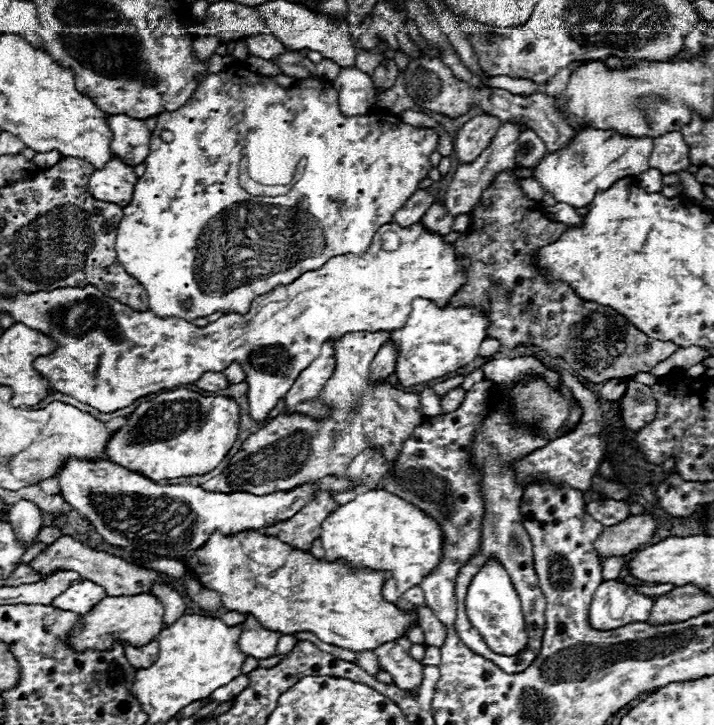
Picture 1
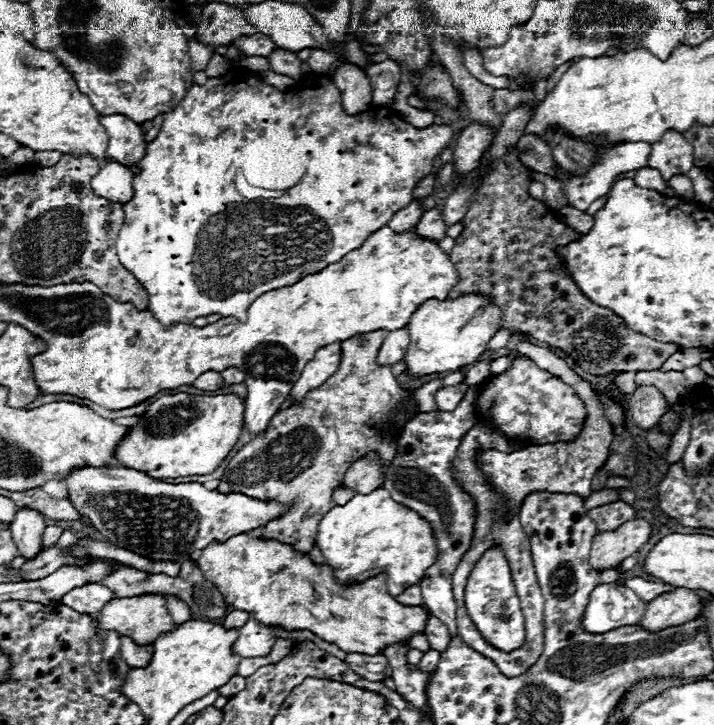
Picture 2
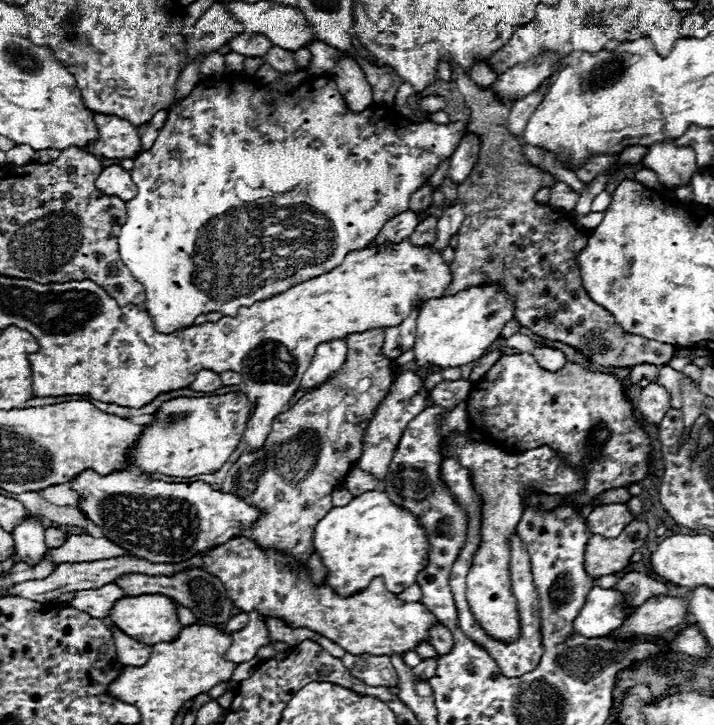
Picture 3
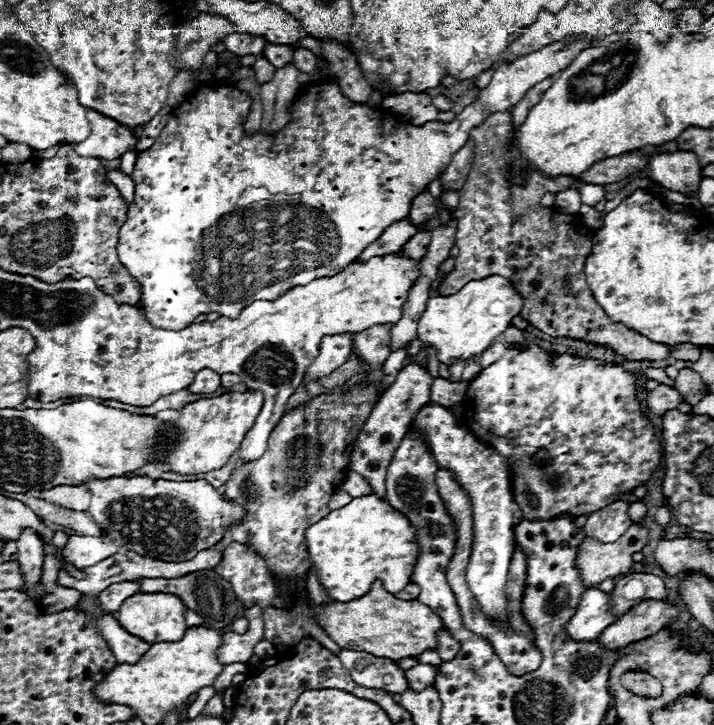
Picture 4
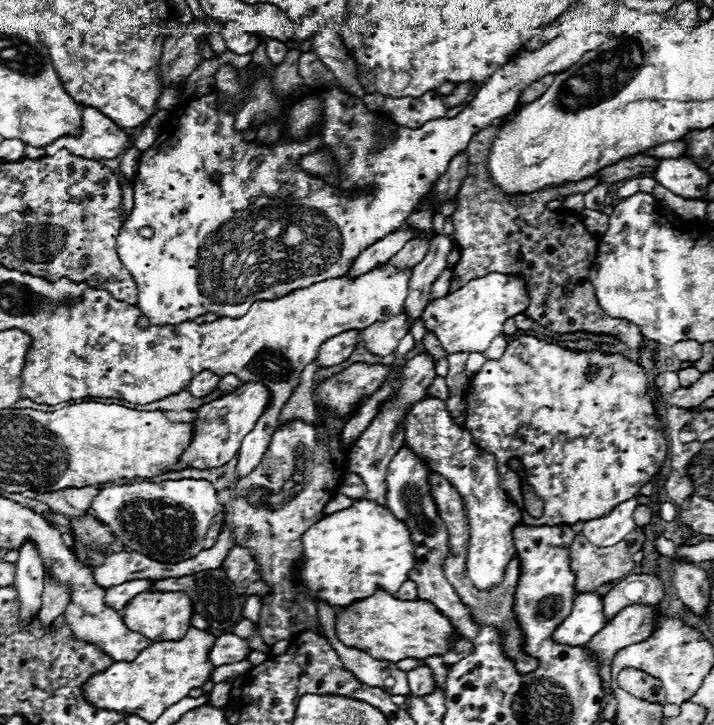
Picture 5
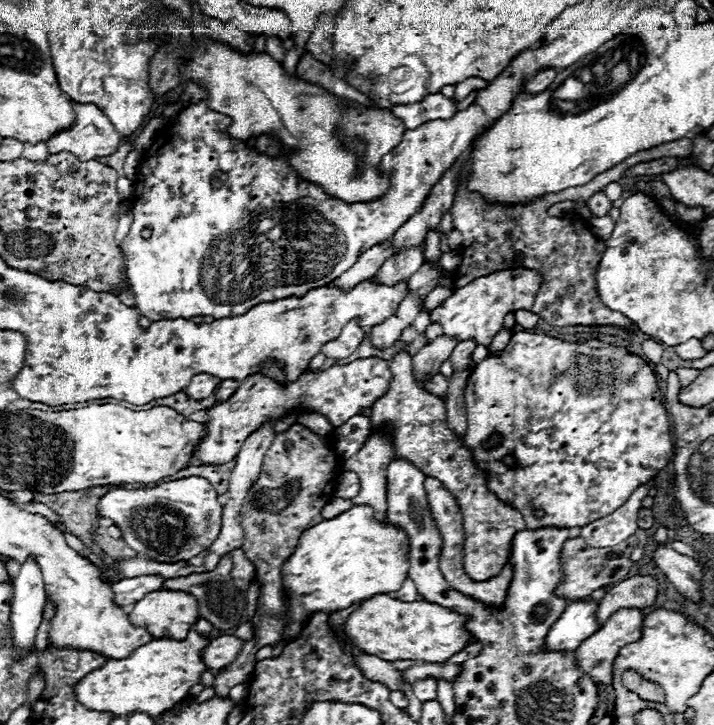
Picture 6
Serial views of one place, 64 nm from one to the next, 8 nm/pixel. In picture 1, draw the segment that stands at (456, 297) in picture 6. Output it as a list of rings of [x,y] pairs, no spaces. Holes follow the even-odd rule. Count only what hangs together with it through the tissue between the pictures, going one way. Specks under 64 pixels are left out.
[[[414,300],[406,324],[400,330],[392,332],[392,338],[400,344],[400,356],[396,362],[396,374],[400,384],[424,384],[474,362],[478,358],[480,344],[488,338],[488,324],[488,316],[472,306],[438,308],[430,300]]]

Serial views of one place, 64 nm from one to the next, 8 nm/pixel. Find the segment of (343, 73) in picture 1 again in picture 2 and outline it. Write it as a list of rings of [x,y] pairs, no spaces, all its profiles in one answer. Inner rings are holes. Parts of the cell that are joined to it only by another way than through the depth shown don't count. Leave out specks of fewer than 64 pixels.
[[[352,62],[338,64],[332,80],[342,94],[342,108],[346,114],[360,114],[372,108],[372,88],[362,68]]]

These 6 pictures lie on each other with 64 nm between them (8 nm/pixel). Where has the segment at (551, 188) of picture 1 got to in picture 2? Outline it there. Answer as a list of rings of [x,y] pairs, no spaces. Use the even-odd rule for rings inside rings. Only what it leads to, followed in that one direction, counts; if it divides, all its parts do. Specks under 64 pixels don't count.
[[[624,142],[624,144],[608,146],[608,148],[604,148],[604,146],[600,144],[596,150],[598,150],[600,158],[598,158],[596,166],[594,166],[586,176],[572,176],[570,180],[560,178],[560,182],[564,184],[564,192],[566,192],[568,200],[570,200],[570,206],[574,206],[576,210],[582,210],[582,212],[586,212],[588,206],[590,206],[596,198],[604,196],[604,194],[610,190],[610,186],[612,186],[612,182],[616,180],[618,174],[630,172],[630,170],[640,170],[640,168],[648,166],[646,162],[648,162],[648,156],[650,156],[652,146],[646,144],[646,142]]]

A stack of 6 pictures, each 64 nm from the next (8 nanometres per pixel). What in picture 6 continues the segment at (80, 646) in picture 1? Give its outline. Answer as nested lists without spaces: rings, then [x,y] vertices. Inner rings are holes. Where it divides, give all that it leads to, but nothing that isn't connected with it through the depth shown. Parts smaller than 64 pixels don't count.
[[[156,590],[146,594],[134,604],[134,610],[128,614],[134,626],[146,626],[154,638],[172,638],[184,640],[192,626],[198,622],[198,600],[182,590]]]

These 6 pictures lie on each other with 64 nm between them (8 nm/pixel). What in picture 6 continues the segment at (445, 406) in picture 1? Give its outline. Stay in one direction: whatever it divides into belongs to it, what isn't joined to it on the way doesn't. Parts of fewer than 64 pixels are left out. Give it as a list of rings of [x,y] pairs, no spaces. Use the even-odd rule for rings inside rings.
[[[438,372],[438,374],[430,376],[430,378],[426,378],[426,380],[422,382],[422,388],[424,388],[426,392],[434,394],[434,396],[442,396],[442,394],[446,394],[446,390],[448,390],[448,378]]]

